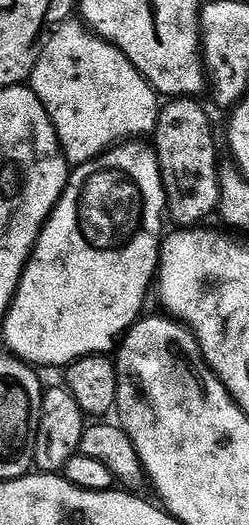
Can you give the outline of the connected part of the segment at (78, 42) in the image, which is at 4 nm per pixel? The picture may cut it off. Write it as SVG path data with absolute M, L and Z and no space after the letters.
M68 20L46 38L43 53L29 78L30 88L34 89L41 99L55 128L59 148L71 167L83 165L108 149L143 135L139 133L154 134L161 108L160 94L143 78L138 67L117 46L104 40L86 24L76 21Z

